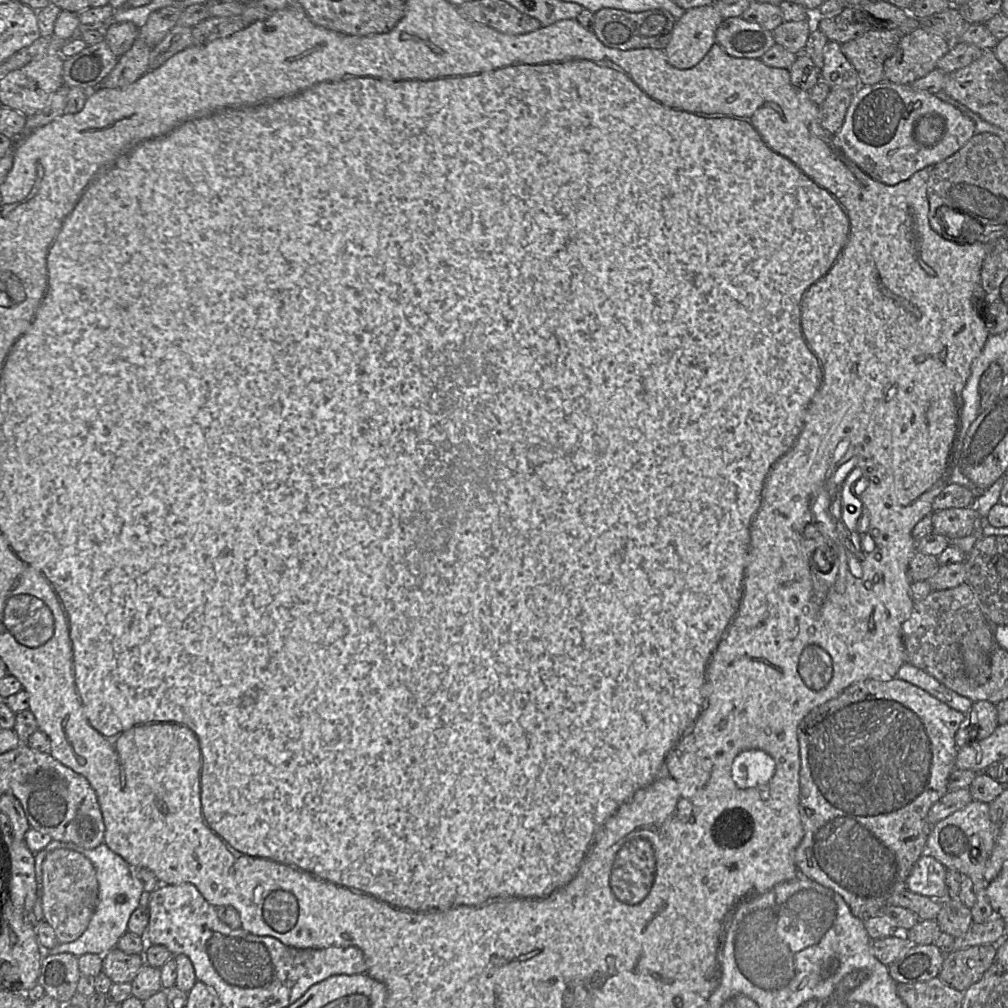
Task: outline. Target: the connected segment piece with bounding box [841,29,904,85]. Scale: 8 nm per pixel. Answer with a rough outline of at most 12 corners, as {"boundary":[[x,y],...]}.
{"boundary":[[871,29],[841,44],[861,85],[885,81],[903,36]]}

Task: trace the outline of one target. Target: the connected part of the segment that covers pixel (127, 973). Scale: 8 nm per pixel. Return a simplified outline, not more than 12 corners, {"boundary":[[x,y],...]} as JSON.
{"boundary":[[116,947],[102,956],[102,972],[114,984],[131,983],[143,955]]}

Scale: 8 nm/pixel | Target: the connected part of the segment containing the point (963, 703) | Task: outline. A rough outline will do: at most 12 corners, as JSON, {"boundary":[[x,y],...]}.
{"boundary":[[910,663],[896,677],[964,714],[973,704]]}

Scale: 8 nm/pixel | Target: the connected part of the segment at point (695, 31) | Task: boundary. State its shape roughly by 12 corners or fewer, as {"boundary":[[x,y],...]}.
{"boundary":[[715,5],[685,10],[664,49],[678,69],[697,65],[716,43]]}

